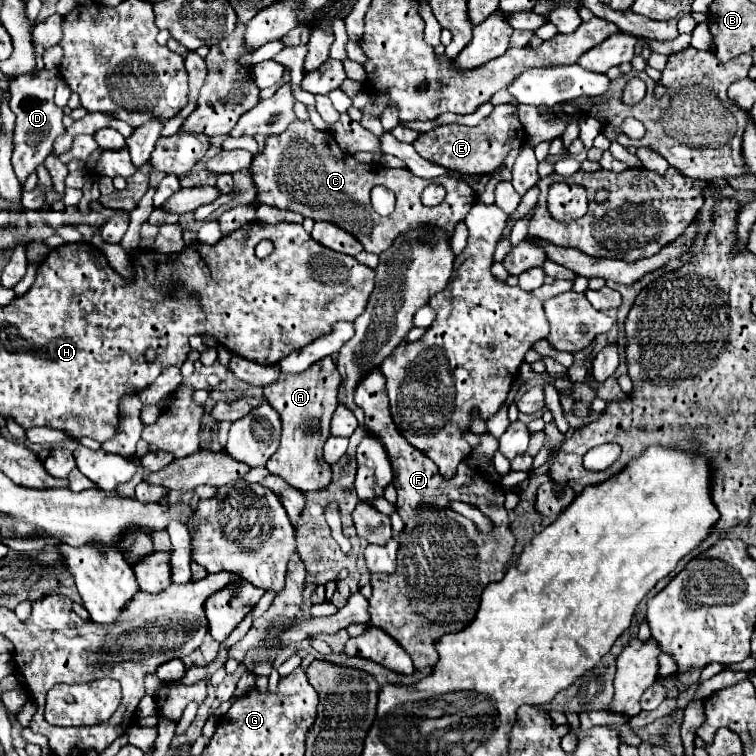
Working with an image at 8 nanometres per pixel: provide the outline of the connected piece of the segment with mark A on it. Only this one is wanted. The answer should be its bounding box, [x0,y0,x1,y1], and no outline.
[265,357,341,493]

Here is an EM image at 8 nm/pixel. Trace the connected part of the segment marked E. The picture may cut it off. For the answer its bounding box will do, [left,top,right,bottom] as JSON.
[415,105,525,175]

